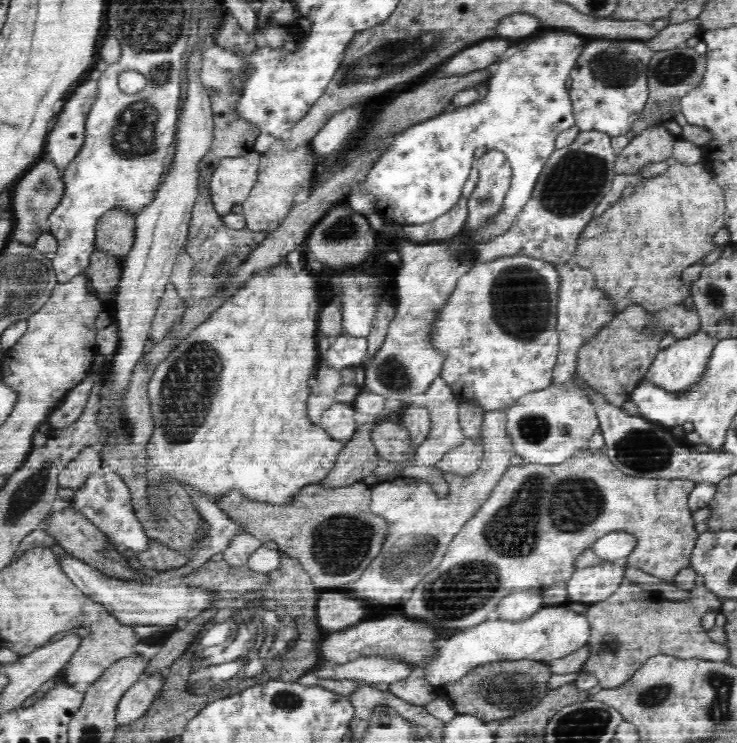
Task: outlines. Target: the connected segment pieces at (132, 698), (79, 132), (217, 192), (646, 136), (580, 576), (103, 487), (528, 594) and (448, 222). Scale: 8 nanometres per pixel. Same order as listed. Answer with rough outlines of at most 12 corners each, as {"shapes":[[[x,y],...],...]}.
{"shapes":[[[168,671],[142,674],[119,700],[119,725],[142,718]],[[88,78],[55,117],[44,154],[63,172],[84,144]],[[260,156],[223,158],[209,189],[221,218],[248,198]],[[653,125],[625,146],[615,174],[635,175],[672,156],[679,137]],[[623,562],[577,569],[567,598],[585,607],[610,596],[626,578]],[[100,467],[70,504],[117,545],[148,550],[131,492]],[[530,589],[506,594],[498,620],[526,620],[542,606]],[[467,200],[431,223],[404,226],[412,241],[448,240],[463,233]]]}

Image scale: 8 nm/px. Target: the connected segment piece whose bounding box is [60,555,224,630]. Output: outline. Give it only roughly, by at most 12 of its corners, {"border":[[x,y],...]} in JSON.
{"border":[[60,558],[68,579],[125,625],[170,630],[220,598],[208,589],[112,578]]}

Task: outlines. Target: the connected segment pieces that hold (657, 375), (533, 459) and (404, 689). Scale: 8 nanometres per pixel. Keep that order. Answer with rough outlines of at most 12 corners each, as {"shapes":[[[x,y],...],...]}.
{"shapes":[[[701,331],[660,349],[645,380],[688,392],[704,378],[717,339]],[[570,380],[507,407],[526,463],[555,465],[587,448],[600,426]],[[421,669],[389,684],[396,697],[426,706],[437,696]]]}

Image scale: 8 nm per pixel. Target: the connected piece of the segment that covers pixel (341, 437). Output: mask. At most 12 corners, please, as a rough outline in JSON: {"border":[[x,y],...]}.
{"border":[[331,402],[318,420],[336,441],[357,432],[355,408]]}

